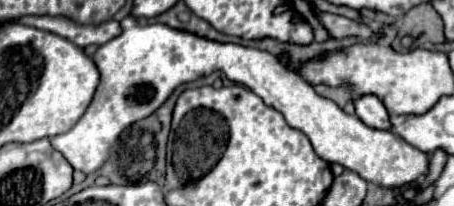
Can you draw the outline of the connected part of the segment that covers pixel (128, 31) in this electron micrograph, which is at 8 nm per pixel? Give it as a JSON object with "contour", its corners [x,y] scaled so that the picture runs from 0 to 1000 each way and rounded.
{"contour":[[[300,83],[269,92],[264,131],[269,160],[220,218],[203,277],[220,345],[220,413],[189,549],[154,636],[115,665],[115,714],[132,733],[163,820],[189,850],[216,830],[233,791],[247,704],[278,617],[348,539],[392,413],[432,393],[471,345],[489,345],[507,393],[546,422],[586,510],[612,529],[630,597],[665,636],[683,675],[692,733],[722,791],[744,791],[815,888],[868,917],[943,840],[943,762],[930,752],[930,733],[903,714],[863,636],[819,626],[784,558],[758,549],[736,490],[705,471],[683,403],[630,335],[590,248],[445,189],[441,170],[392,150],[361,112],[308,112]]]}

